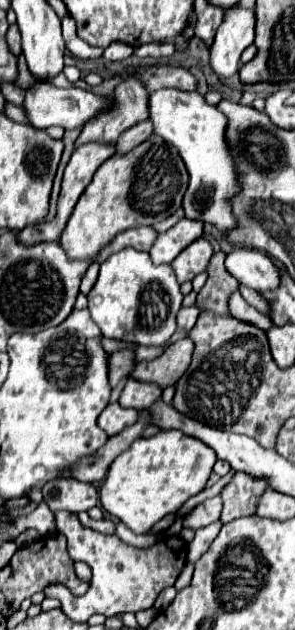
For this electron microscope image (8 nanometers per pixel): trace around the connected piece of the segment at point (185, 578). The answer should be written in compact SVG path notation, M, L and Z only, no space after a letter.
M191 562L186 563L180 576L177 578L174 587L177 591L182 590L184 587L190 584L194 571L194 564Z

